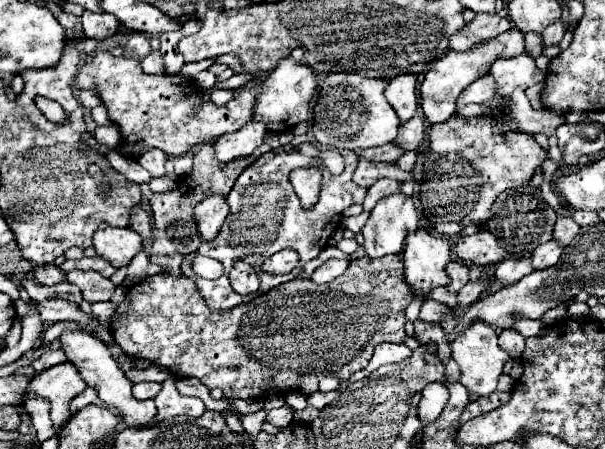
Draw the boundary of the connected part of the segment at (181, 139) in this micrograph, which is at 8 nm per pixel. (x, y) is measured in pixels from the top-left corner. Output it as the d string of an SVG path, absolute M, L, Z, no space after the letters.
M131 34L121 56L111 56L109 52L97 52L91 62L85 62L77 70L77 90L93 90L107 108L113 124L121 128L123 142L117 146L121 154L141 156L147 148L161 148L167 156L177 156L189 152L193 144L211 142L225 132L237 132L253 116L257 92L253 88L241 86L231 102L225 106L215 106L213 102L199 104L199 86L193 78L185 76L147 76L139 68L141 60L151 51L149 38L145 34Z

